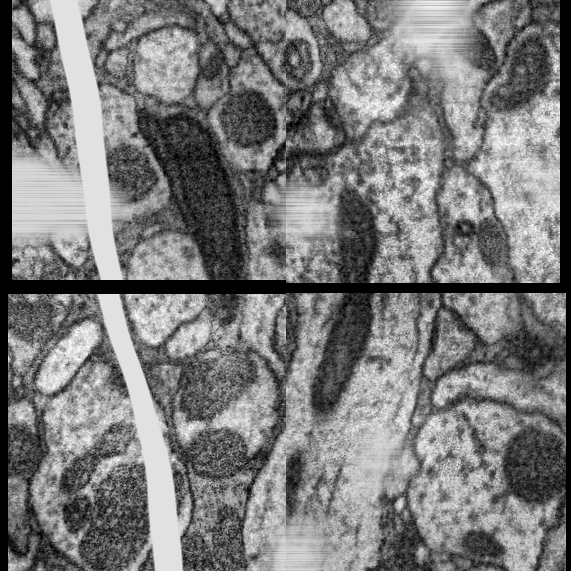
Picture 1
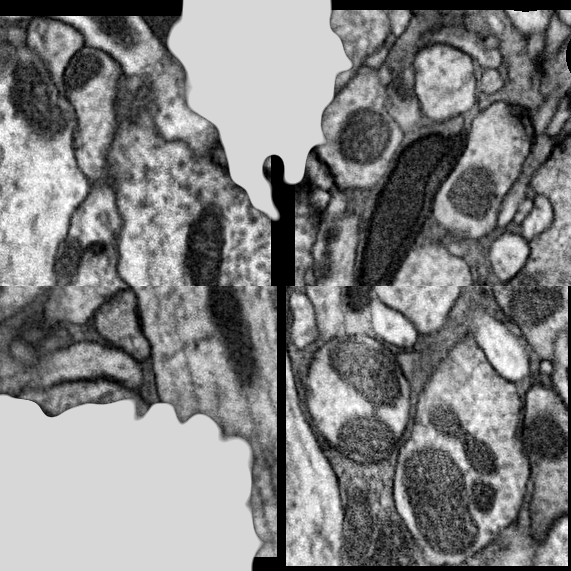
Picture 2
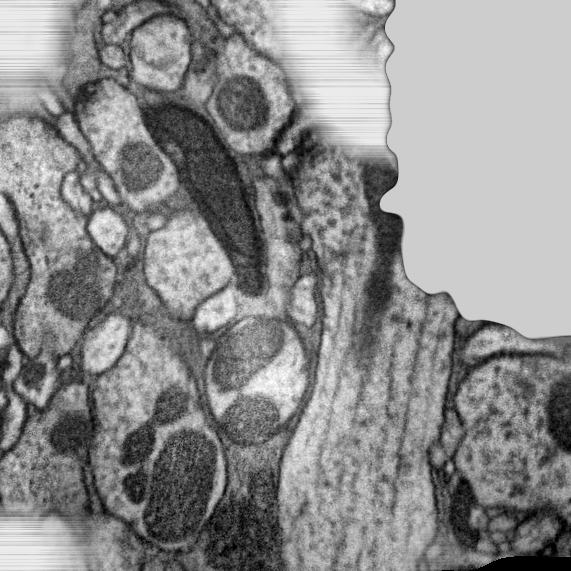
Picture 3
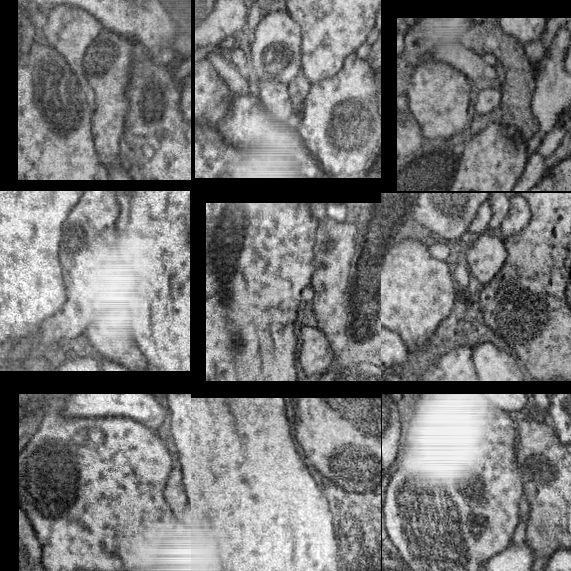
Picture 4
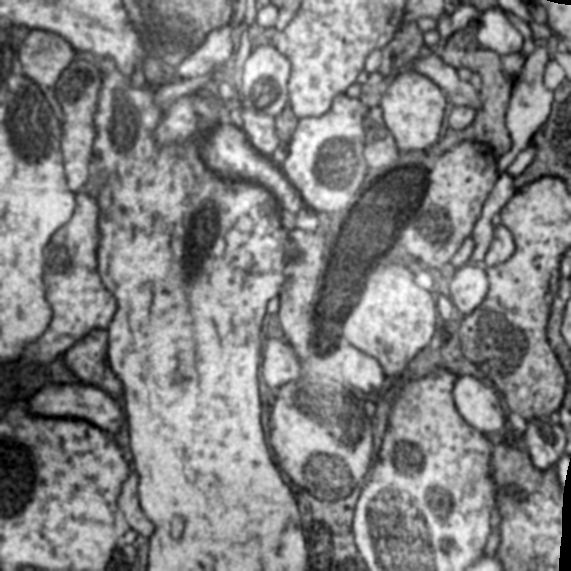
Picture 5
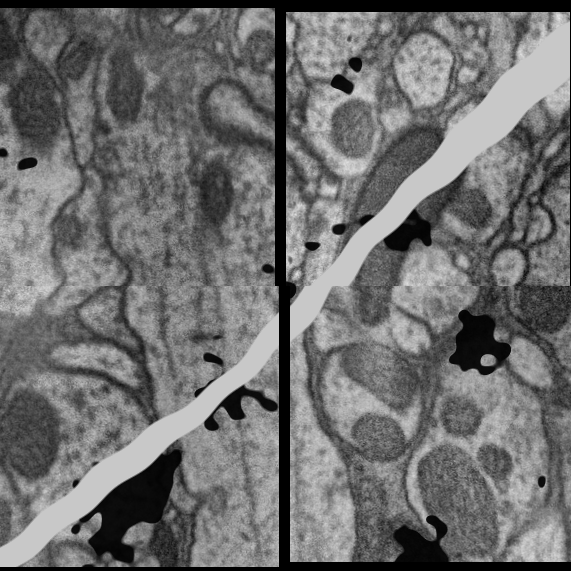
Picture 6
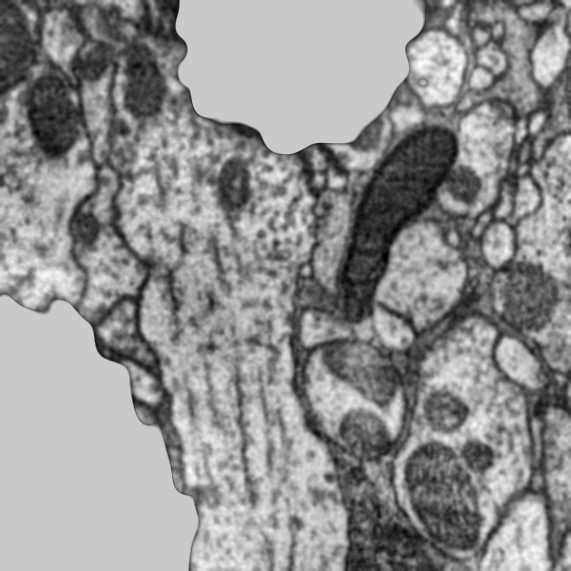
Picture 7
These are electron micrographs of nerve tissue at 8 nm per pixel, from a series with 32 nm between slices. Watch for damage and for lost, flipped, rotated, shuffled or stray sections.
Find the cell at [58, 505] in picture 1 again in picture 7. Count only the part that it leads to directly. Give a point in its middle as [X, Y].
[468, 454]

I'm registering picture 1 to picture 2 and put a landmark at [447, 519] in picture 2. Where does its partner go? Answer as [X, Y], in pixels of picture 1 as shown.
[112, 535]

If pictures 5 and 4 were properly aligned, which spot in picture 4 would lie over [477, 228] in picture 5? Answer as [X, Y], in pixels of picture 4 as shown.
[491, 197]

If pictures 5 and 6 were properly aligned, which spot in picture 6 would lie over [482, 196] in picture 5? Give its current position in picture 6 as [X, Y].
[520, 178]

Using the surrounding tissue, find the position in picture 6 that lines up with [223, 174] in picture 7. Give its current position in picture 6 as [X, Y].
[205, 174]

